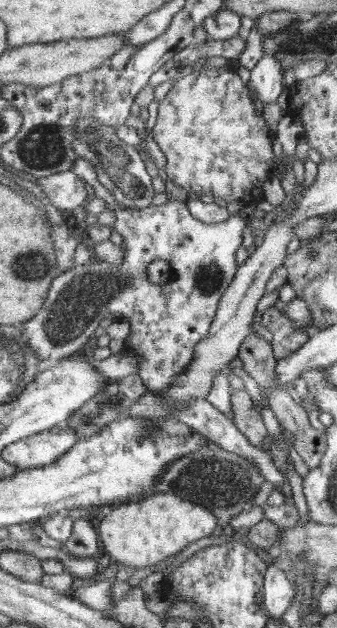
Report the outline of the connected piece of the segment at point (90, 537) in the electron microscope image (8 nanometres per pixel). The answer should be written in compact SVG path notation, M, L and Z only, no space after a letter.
M82 517L75 520L72 537L63 545L72 557L93 557L97 558L103 552L100 548L100 534L96 533L90 518Z

